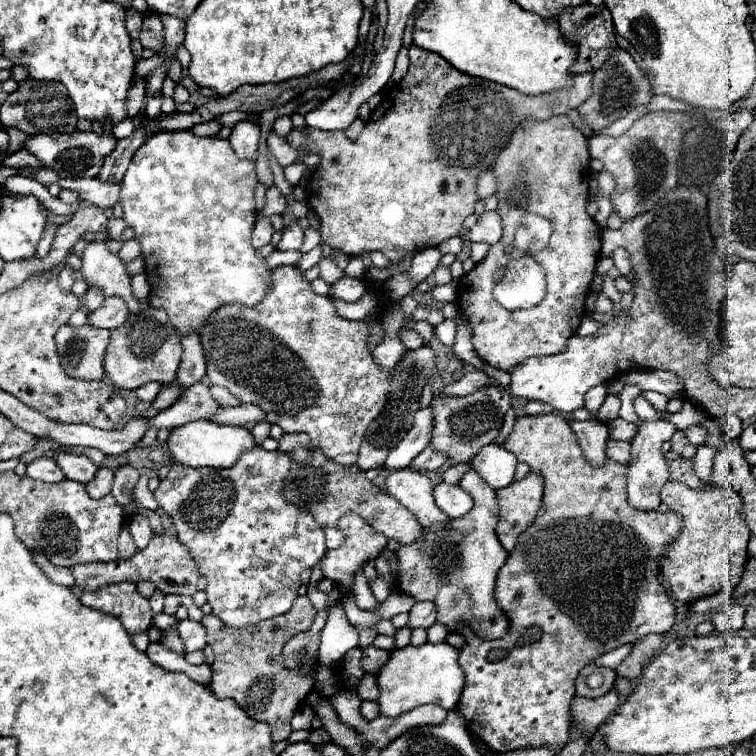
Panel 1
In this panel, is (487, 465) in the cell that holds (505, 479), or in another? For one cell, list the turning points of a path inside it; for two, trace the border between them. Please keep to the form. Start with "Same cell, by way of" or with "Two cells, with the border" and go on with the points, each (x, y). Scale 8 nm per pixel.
Same cell, by way of (496, 474)

